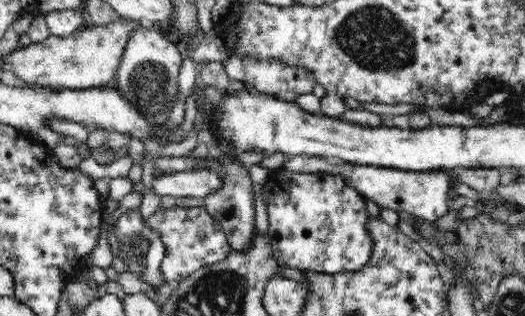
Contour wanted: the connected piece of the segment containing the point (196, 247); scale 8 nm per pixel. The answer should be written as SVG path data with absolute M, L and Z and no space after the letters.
M175 205L164 208L160 206L154 215L145 220L145 223L159 232L165 247L162 272L166 275L166 282L159 287L159 292L165 298L172 295L172 291L176 291L177 284L186 275L192 275L192 272L200 268L224 261L232 251L224 230L205 207L179 208Z

